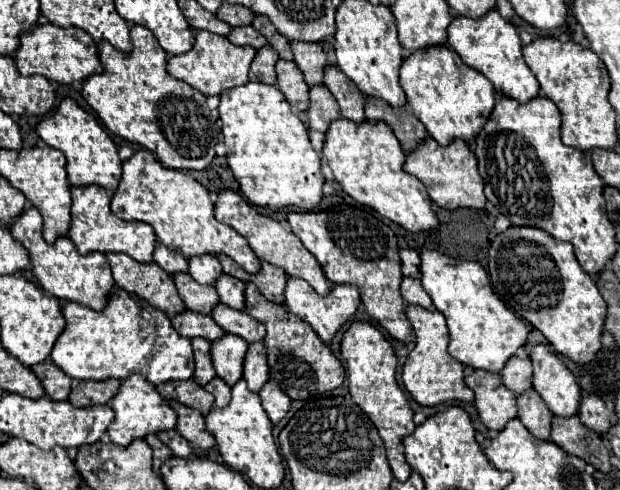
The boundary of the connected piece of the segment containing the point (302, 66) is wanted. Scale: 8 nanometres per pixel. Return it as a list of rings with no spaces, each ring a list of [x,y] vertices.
[[[290,41],[294,63],[304,75],[304,81],[308,85],[320,85],[324,67],[326,67],[326,53],[318,43],[304,43],[304,41]]]

